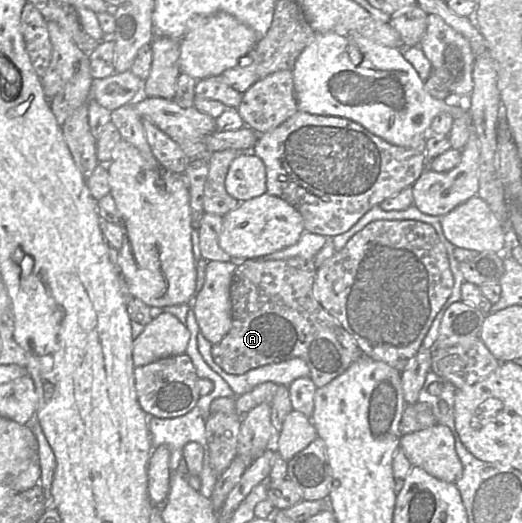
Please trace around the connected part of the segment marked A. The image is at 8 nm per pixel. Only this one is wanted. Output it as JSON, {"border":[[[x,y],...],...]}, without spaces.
{"border":[[[302,257],[267,261],[248,259],[240,264],[231,284],[232,325],[225,337],[212,345],[213,360],[225,372],[241,375],[263,365],[299,357],[307,363],[317,388],[341,375],[362,353],[352,335],[316,299],[316,272],[314,259]]]}

